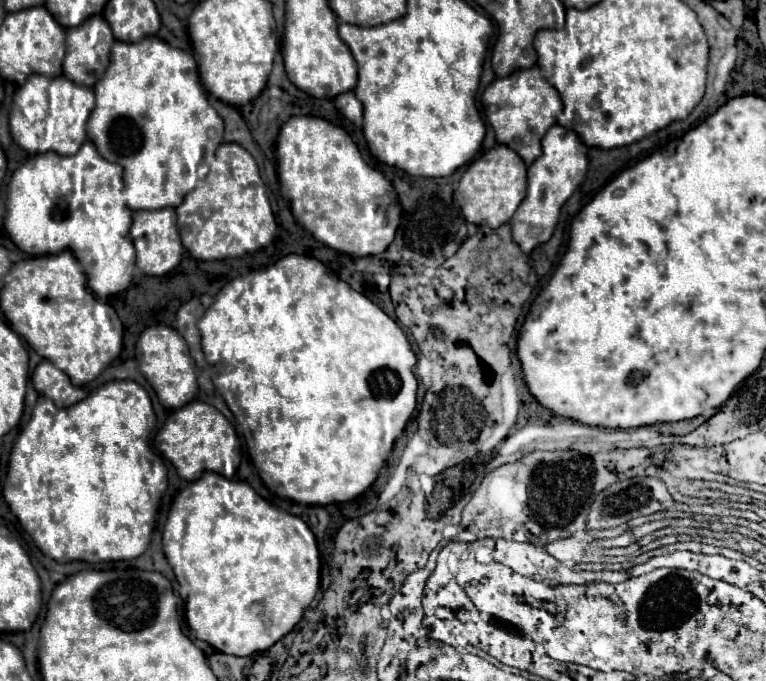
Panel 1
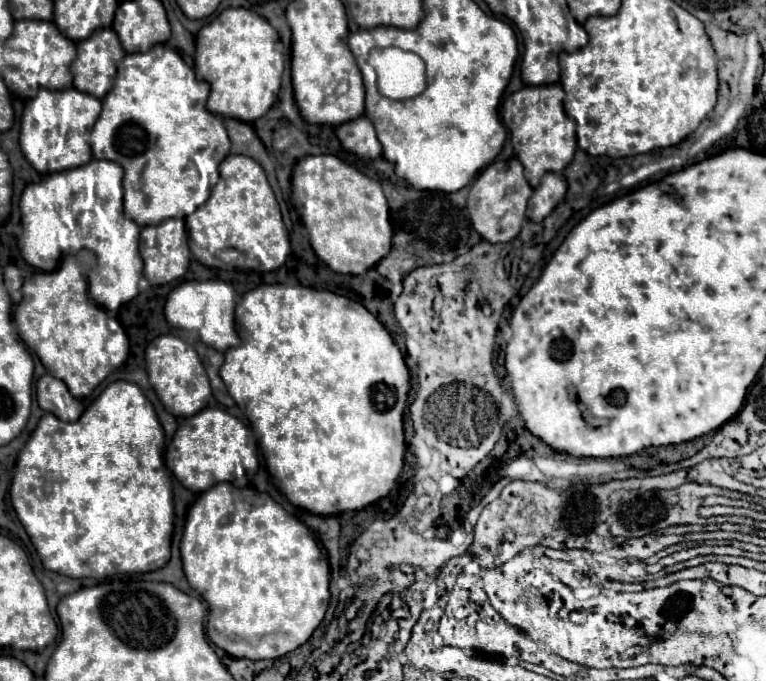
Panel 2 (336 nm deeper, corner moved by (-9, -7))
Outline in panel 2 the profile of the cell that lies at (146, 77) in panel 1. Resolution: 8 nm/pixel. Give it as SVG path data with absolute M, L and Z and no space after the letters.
M156 45L148 53L126 55L118 63L114 87L102 99L102 113L90 133L90 147L96 159L108 159L124 169L124 213L140 227L156 225L172 217L188 217L194 213L214 183L218 181L218 165L229 155L230 139L218 115L206 109L210 85L196 77L196 71L184 63L178 51Z

